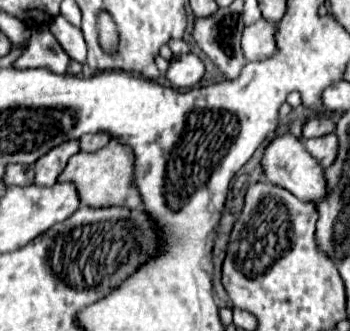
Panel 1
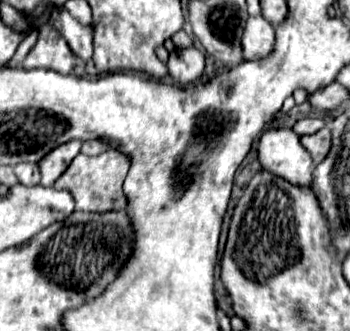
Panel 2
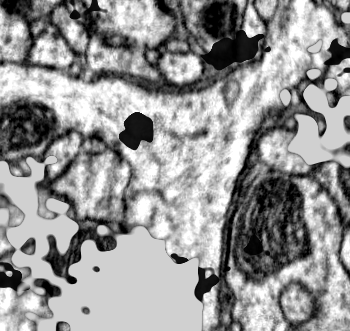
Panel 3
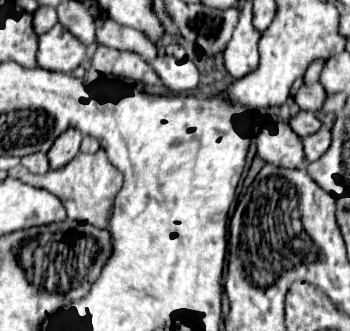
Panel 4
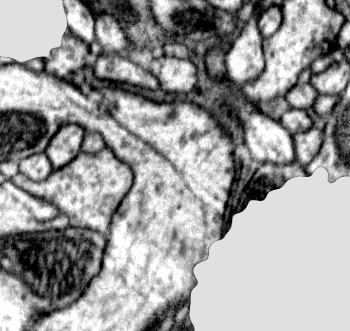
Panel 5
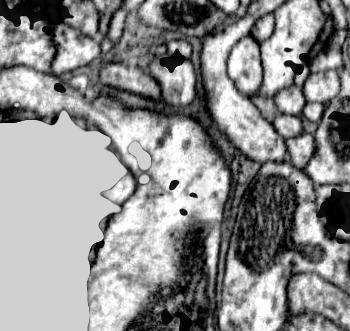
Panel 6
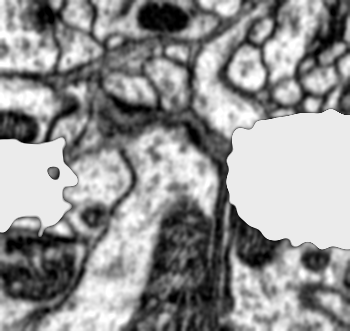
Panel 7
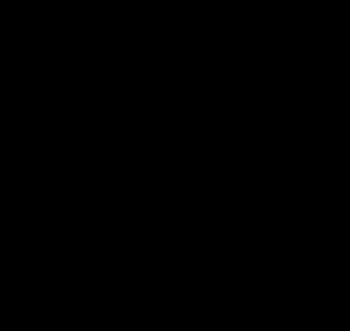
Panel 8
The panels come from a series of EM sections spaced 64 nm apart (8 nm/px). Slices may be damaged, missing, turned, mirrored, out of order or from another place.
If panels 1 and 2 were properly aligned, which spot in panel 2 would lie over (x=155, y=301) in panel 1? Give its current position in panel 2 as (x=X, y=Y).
(x=154, y=301)

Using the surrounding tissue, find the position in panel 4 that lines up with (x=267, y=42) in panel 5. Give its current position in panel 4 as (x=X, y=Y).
(x=260, y=41)

